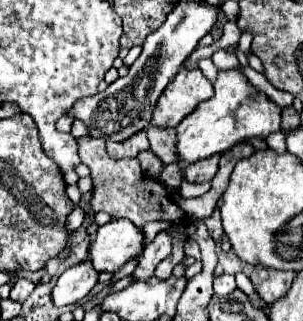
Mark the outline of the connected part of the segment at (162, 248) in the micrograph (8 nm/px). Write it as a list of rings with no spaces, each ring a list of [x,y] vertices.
[[[165,231],[157,233],[157,237],[143,249],[131,279],[133,281],[145,281],[145,279],[153,277],[155,267],[169,255],[171,255],[171,239],[169,239],[169,235],[165,235]]]

